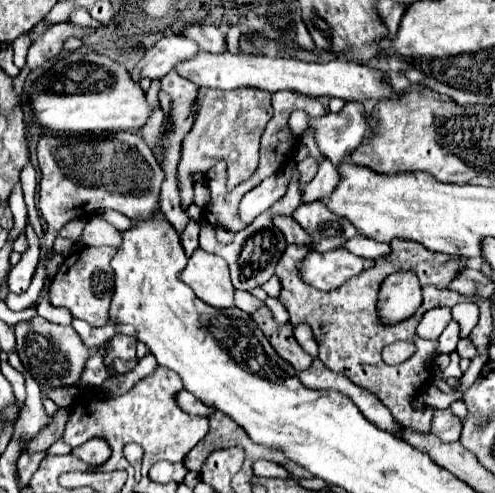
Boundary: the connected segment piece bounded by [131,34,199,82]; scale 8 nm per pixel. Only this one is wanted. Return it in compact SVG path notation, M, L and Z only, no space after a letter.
M177 34L165 36L153 48L147 50L147 54L131 70L131 78L135 82L141 82L143 78L161 80L165 76L165 72L173 70L173 64L187 60L197 50L199 50L199 46L185 36L177 36Z

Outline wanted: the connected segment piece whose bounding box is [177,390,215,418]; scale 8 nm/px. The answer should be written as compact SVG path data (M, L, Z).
M181 390L181 396L177 398L177 404L181 404L181 408L185 410L185 412L189 412L189 414L201 414L201 416L205 416L205 418L209 418L215 410L213 410L213 406L205 406L197 396L193 396L191 392L187 392L187 390Z

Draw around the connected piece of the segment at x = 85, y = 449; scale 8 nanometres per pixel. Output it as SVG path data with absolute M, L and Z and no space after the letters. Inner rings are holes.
M93 438L93 440L73 448L71 454L91 466L101 466L109 458L109 444L105 444L105 440L101 440L101 438Z

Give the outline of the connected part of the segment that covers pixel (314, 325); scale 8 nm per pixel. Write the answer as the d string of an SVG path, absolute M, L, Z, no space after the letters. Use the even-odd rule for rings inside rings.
M395 240L391 244L391 248L393 248L391 256L377 260L377 264L369 272L361 272L361 276L355 276L353 280L345 282L341 288L337 288L333 292L321 292L321 290L313 288L311 284L303 282L297 272L297 262L303 260L311 252L311 249L307 246L291 244L283 252L283 256L277 264L277 272L275 272L281 280L281 286L283 286L279 300L289 310L293 326L297 326L297 324L311 326L313 336L319 344L319 360L329 370L347 376L353 384L375 394L391 410L395 420L401 422L403 426L407 426L415 432L429 434L435 408L425 406L423 410L415 410L413 402L417 398L417 392L429 380L427 364L431 360L435 360L435 350L437 350L439 342L420 338L415 332L415 328L427 310L438 306L452 308L461 300L475 300L475 298L465 298L459 292L447 290L449 280L453 280L453 276L465 266L465 258L453 258L453 256L449 258L445 254L437 254L437 252L427 250L417 242L403 242L403 240ZM423 264L427 264L429 270L421 270ZM395 270L417 270L417 278L419 278L421 286L433 286L433 288L425 288L423 304L409 320L397 324L395 328L383 328L381 322L377 320L377 295L383 280L393 274ZM401 338L409 338L413 342L416 340L416 356L401 366L387 366L381 358L381 352L385 346L389 346L395 340L401 340Z

